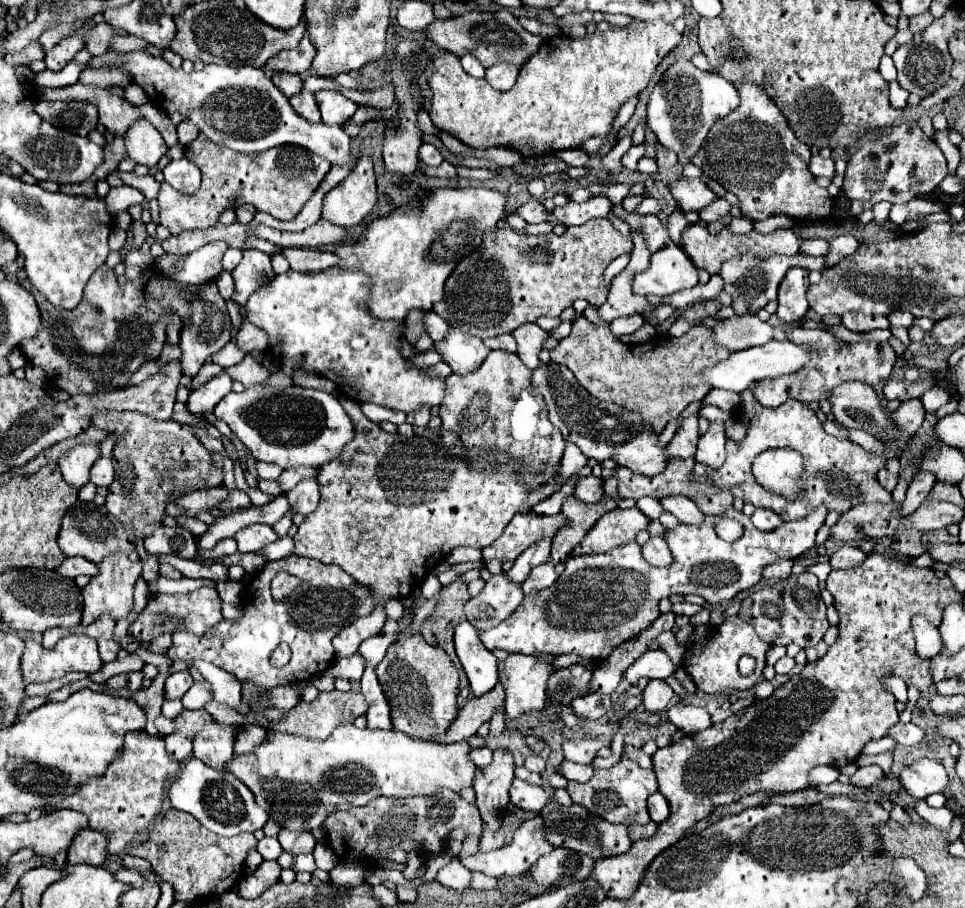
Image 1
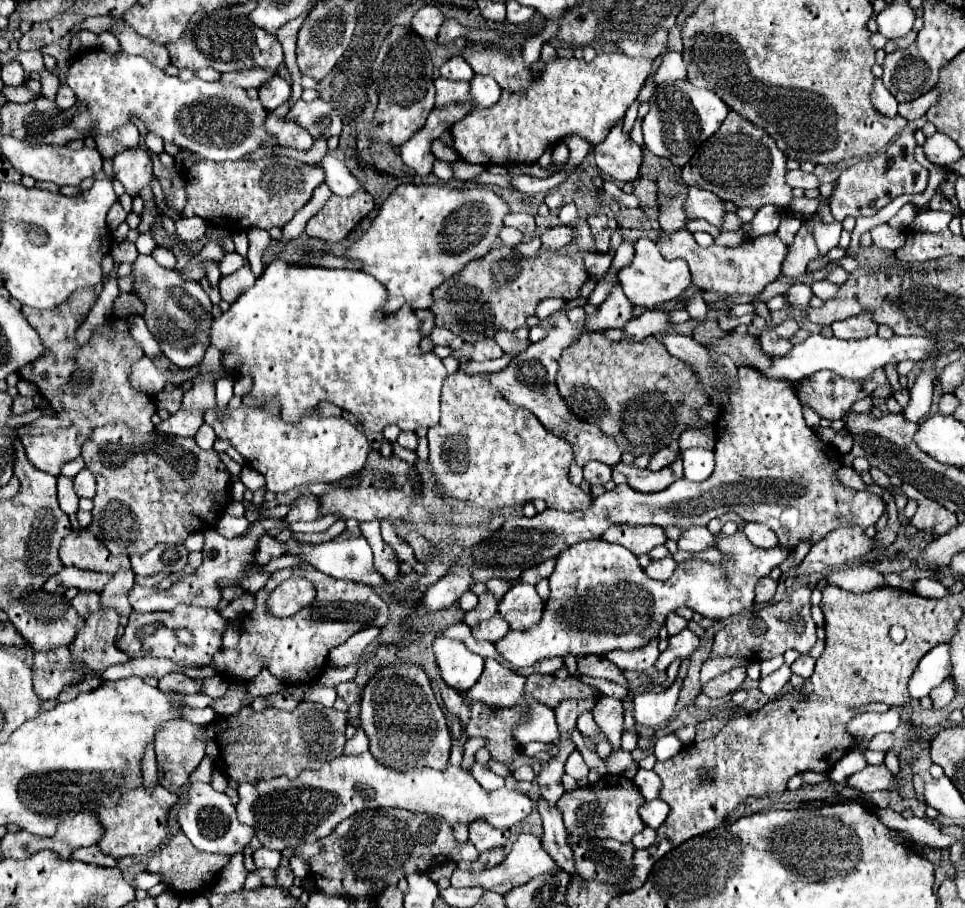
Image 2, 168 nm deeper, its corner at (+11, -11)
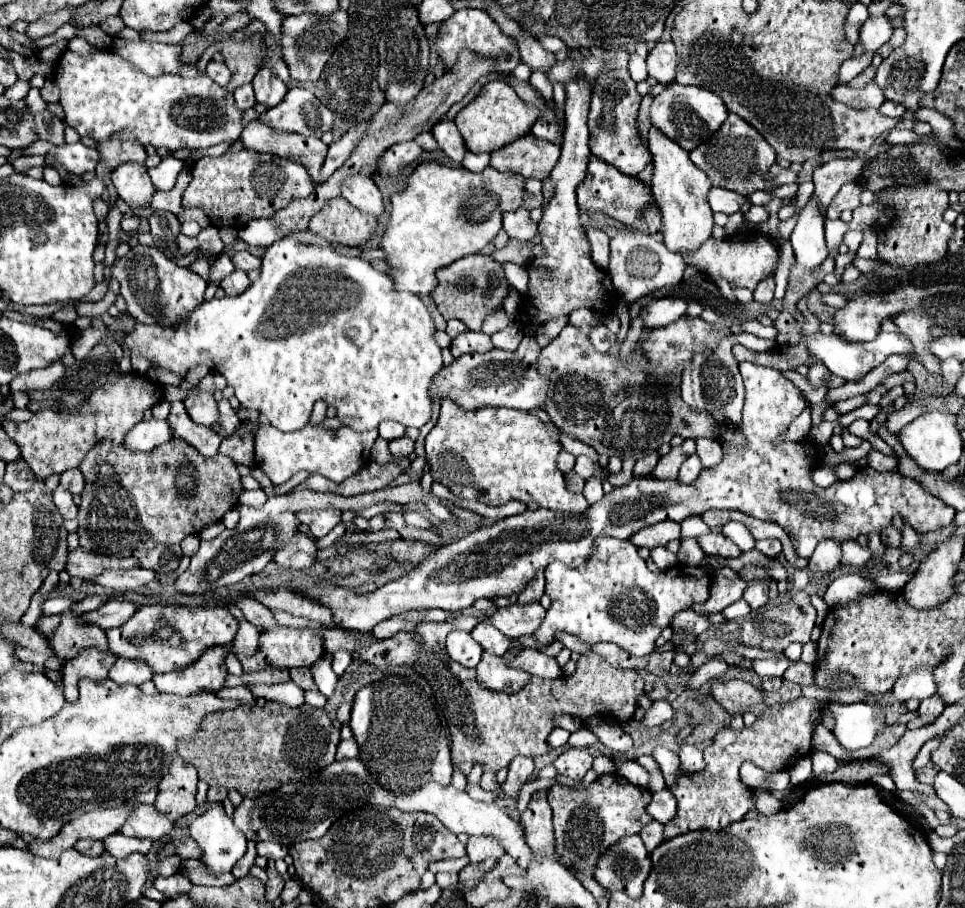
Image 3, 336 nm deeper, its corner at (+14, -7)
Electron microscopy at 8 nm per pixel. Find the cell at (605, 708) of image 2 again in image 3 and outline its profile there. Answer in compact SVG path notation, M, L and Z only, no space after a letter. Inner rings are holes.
M613 758L613 762L625 780L629 780L631 784L637 784L641 788L649 786L649 772L641 764L631 762L631 760L623 760L623 758Z

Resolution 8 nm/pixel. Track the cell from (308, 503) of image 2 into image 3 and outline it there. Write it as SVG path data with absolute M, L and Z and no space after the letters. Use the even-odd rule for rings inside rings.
M325 508L325 510L305 510L299 512L299 522L311 530L315 538L329 534L341 522L341 510Z

